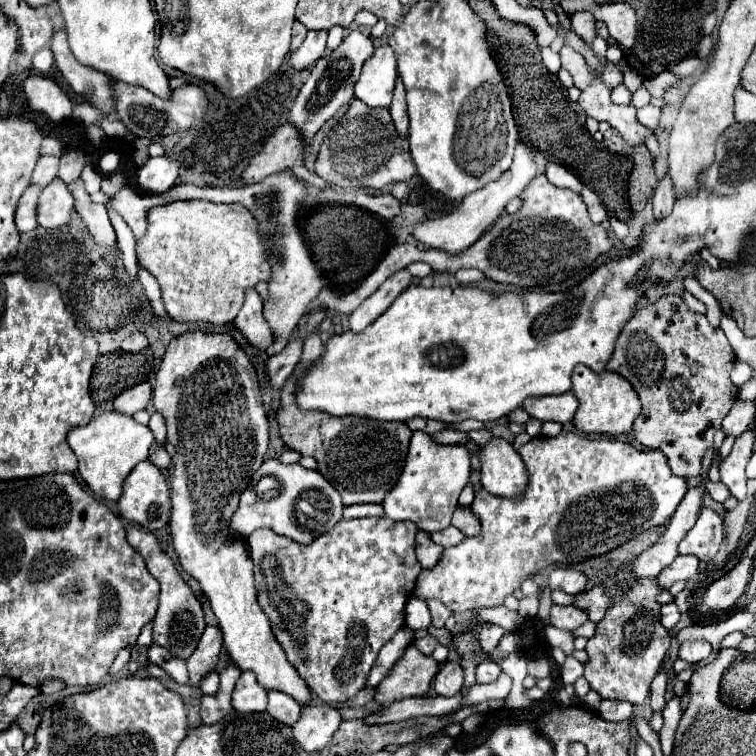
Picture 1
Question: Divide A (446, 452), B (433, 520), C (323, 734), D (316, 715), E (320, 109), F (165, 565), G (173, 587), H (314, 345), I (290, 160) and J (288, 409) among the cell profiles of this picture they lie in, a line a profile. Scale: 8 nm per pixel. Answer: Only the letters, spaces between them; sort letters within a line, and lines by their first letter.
A B
C D
E
F G
H J
I

